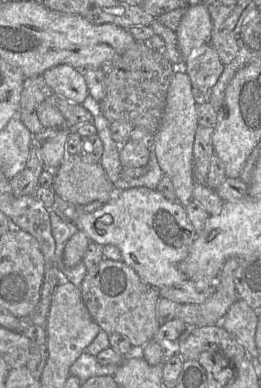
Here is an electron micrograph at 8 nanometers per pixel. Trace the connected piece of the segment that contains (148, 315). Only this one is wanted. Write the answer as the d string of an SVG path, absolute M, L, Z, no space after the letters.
M104 258L93 271L87 272L80 290L92 318L107 334L119 333L127 337L133 347L143 347L154 338L160 327L157 319L158 290L142 281L138 274L123 261Z

